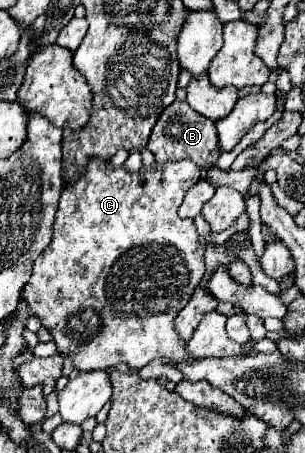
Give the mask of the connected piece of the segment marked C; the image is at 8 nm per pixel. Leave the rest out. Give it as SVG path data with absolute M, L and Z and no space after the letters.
M91 160L87 172L71 182L65 184L63 192L61 192L61 200L59 200L59 208L57 208L57 218L53 224L53 236L51 244L46 250L39 254L39 258L33 262L33 274L27 282L27 286L23 288L23 298L29 302L29 308L35 316L41 318L43 328L47 328L57 344L59 352L71 354L73 356L73 364L79 372L89 372L89 370L107 370L119 362L129 364L133 370L143 368L145 364L149 364L153 358L169 358L169 360L183 360L189 358L189 354L185 352L185 342L179 340L175 328L173 328L173 320L177 316L177 312L189 302L193 290L199 286L199 280L205 272L205 248L197 242L197 230L193 220L189 218L179 218L177 216L177 208L183 202L185 192L201 178L201 170L191 162L191 160L179 160L179 162L169 162L169 164L155 164L151 170L141 168L141 172L133 174L127 172L123 166L121 168L113 168L109 166L109 162L99 162L99 160Z

